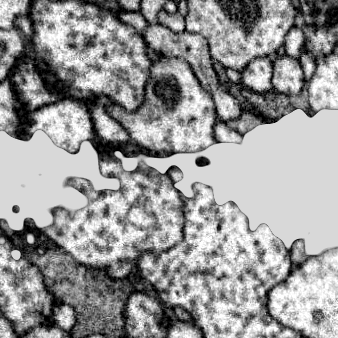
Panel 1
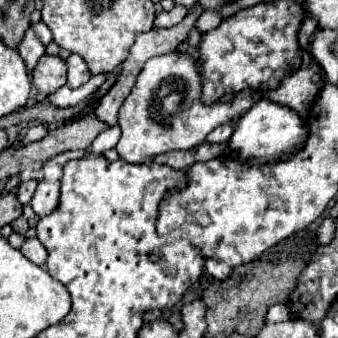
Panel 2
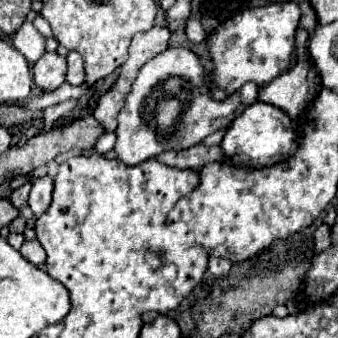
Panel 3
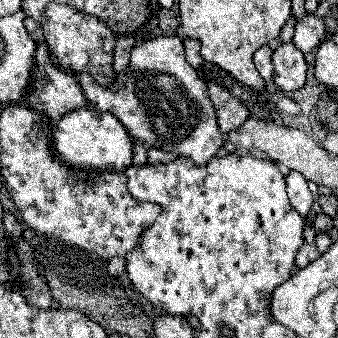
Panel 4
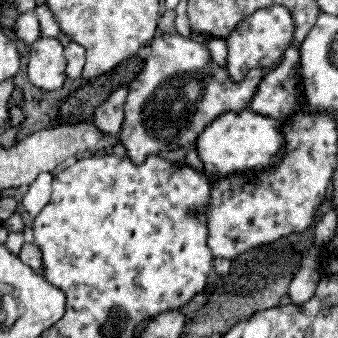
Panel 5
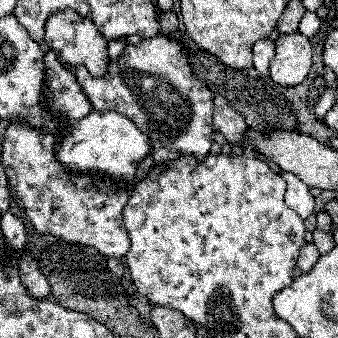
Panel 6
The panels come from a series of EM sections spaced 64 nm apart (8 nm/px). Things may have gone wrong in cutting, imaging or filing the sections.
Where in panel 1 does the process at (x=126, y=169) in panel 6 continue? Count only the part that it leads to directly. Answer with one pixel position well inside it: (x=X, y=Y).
(x=64, y=130)

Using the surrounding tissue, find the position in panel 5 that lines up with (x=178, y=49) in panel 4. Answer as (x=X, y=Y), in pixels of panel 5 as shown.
(x=159, y=49)

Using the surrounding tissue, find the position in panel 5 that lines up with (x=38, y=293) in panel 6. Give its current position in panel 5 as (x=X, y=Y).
(x=299, y=293)

